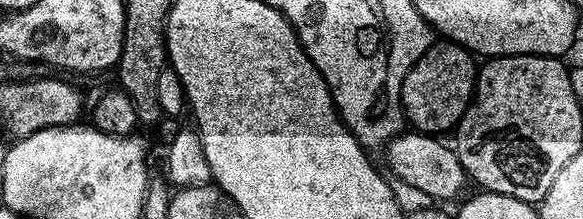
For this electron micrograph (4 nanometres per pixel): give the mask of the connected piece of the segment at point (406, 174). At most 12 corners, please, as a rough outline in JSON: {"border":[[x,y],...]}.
{"border":[[404,130],[386,144],[388,172],[428,200],[469,183],[454,150]]}

